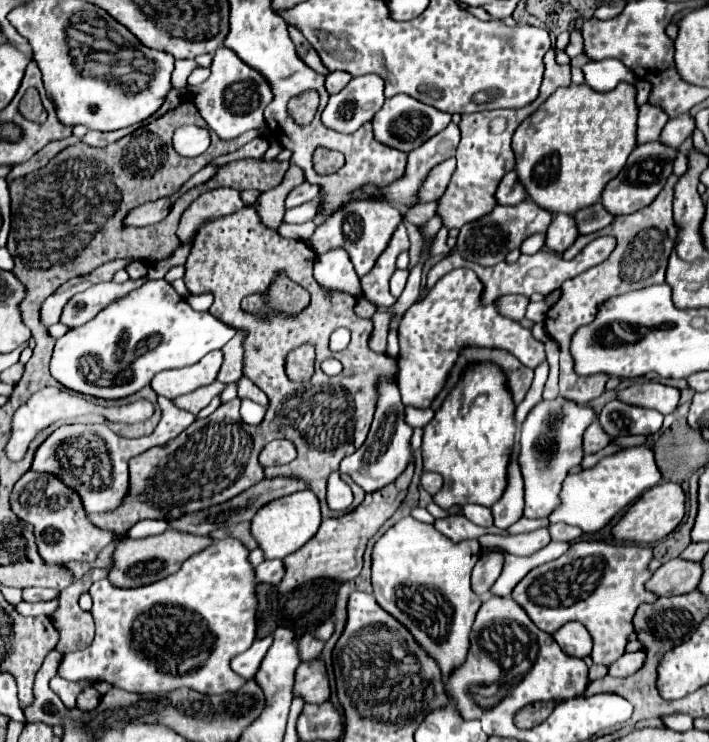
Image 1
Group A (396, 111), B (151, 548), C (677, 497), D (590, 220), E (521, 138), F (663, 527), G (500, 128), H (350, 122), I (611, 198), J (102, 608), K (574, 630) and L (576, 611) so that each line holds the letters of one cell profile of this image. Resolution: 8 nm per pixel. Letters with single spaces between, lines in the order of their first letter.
A
B
C F
D
E
G
H
I
J
K
L

